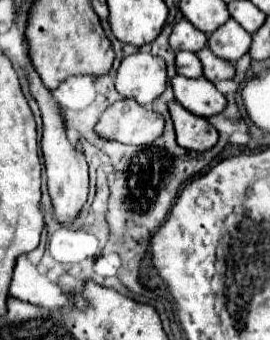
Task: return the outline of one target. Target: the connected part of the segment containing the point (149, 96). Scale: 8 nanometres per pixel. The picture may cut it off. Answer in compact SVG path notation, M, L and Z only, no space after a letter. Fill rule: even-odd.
M142 52L126 56L116 74L116 90L144 106L150 106L166 90L166 82L164 60Z

